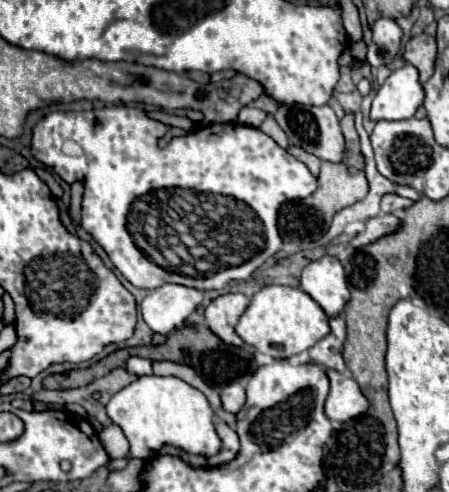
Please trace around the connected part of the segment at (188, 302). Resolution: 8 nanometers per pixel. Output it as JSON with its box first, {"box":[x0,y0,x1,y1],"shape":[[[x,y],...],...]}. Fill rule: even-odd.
{"box":[141,283,203,333],"shape":[[[167,283],[149,291],[141,303],[141,315],[155,333],[171,333],[175,327],[185,325],[185,319],[203,301],[203,291]]]}

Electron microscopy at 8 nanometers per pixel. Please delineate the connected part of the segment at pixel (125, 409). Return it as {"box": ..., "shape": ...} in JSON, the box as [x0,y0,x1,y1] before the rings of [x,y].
{"box":[107,375,221,459],"shape":[[[141,375],[117,391],[107,403],[107,417],[117,423],[131,443],[131,457],[149,459],[163,445],[175,445],[187,453],[215,455],[221,441],[215,433],[215,413],[207,397],[177,377]]]}

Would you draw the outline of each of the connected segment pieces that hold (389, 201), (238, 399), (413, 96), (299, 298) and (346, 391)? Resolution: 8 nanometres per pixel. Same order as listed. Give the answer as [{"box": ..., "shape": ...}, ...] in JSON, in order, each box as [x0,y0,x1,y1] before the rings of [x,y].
[{"box":[381,193,413,213],"shape":[[[387,193],[387,195],[383,195],[383,199],[381,199],[381,211],[383,211],[383,213],[399,213],[399,211],[411,207],[411,205],[413,205],[411,199],[399,197],[397,193]]]},{"box":[221,381,245,413],"shape":[[[237,381],[229,383],[221,391],[221,401],[223,401],[223,407],[229,413],[237,413],[243,407],[243,403],[245,403],[245,389]]]},{"box":[371,65,423,121],"shape":[[[413,65],[395,69],[379,87],[371,103],[371,121],[411,119],[423,103],[423,89]]]},{"box":[235,285,331,359],"shape":[[[269,285],[255,293],[251,305],[241,315],[235,331],[247,345],[255,347],[257,351],[267,353],[275,359],[287,359],[291,355],[311,349],[331,331],[331,327],[325,311],[303,289]]]},{"box":[325,369,367,421],"shape":[[[325,369],[331,391],[325,401],[325,415],[331,421],[349,421],[367,411],[367,397],[361,393],[357,381],[335,369]]]}]

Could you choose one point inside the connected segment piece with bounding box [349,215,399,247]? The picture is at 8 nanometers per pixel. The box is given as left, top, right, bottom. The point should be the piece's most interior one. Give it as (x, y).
(376, 227)

